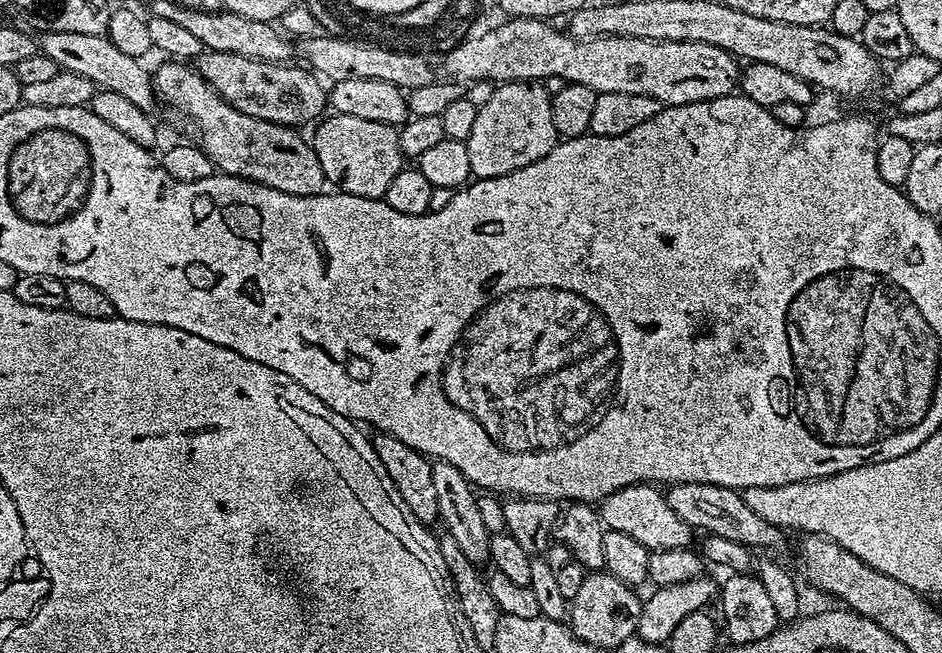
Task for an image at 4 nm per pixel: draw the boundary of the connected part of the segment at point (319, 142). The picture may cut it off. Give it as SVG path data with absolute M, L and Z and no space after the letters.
M328 114L315 125L316 133L310 136L310 143L318 161L322 164L327 183L333 189L354 194L358 198L379 200L386 194L386 186L390 186L394 174L405 167L406 158L400 149L400 133L391 124L382 122L366 122L366 118L350 118L350 114Z

